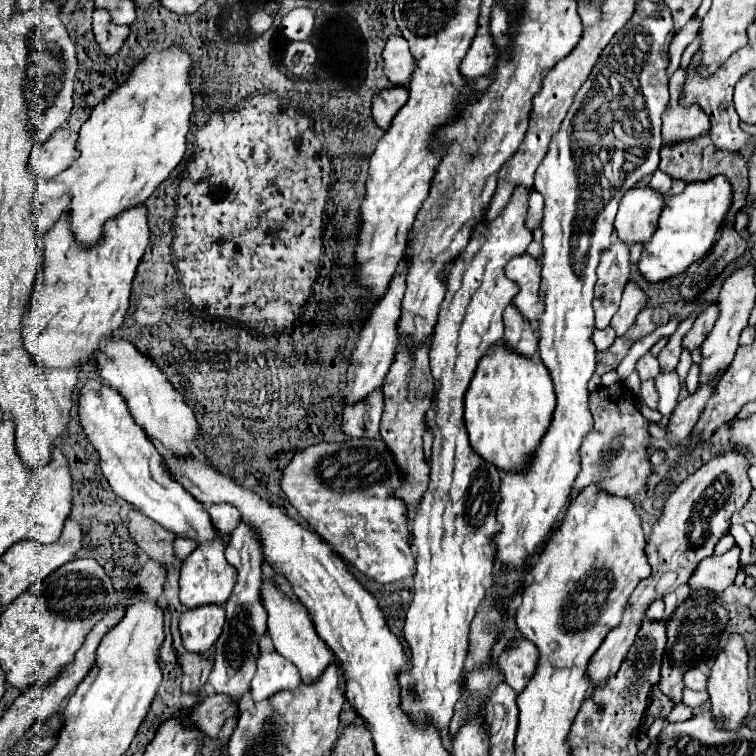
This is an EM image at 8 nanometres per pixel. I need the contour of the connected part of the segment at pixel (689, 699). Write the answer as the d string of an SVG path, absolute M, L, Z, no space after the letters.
M687 687L683 689L682 694L683 694L682 702L691 708L701 706L709 698L708 692L706 690L694 691Z

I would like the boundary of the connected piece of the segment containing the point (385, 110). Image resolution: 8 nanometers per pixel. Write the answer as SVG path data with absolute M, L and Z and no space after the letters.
M389 86L387 90L379 92L375 98L373 98L373 106L371 106L371 112L373 112L373 118L375 122L387 130L395 118L395 114L407 104L407 88L393 88Z

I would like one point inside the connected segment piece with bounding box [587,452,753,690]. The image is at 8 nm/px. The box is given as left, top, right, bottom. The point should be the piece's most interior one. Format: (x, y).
(698, 512)

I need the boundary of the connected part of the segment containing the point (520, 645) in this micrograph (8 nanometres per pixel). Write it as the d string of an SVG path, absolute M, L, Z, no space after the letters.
M527 638L515 640L515 648L511 648L511 652L503 652L503 656L499 656L499 666L503 668L505 682L517 694L523 692L523 688L527 686L527 680L533 678L533 674L537 670L537 660L539 660L539 652L537 652L535 644L531 644L531 640L527 640Z

